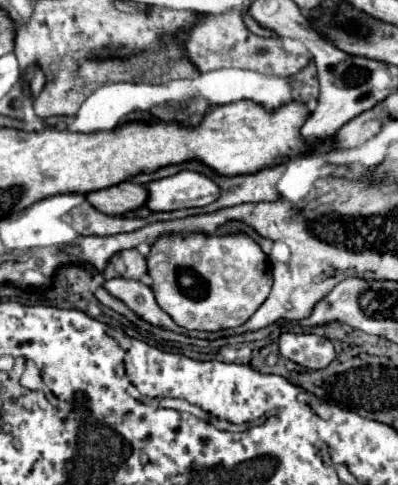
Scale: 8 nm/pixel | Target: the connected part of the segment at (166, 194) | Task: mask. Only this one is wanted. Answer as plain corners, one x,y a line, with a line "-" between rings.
181,171
173,177
151,181
147,187
149,211
173,211
185,207
203,207
219,197
219,187
197,171

